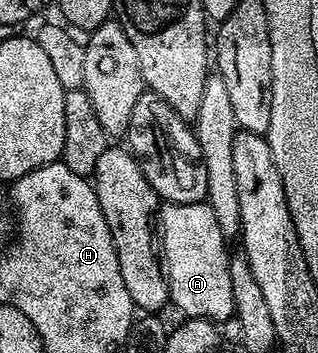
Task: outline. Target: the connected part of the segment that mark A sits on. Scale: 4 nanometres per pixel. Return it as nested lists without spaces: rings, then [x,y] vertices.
[[[206,201],[160,205],[157,211],[157,242],[161,247],[163,273],[167,275],[170,305],[175,305],[184,319],[206,318],[214,324],[221,324],[234,315],[228,243],[221,228],[217,228],[213,208]]]

